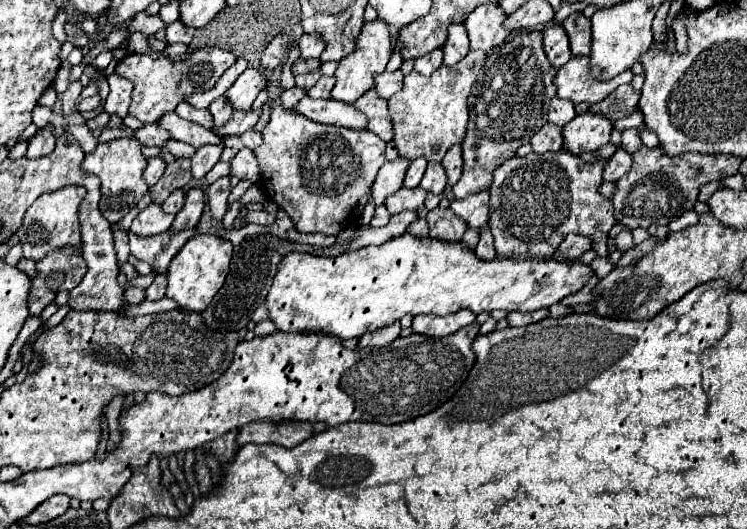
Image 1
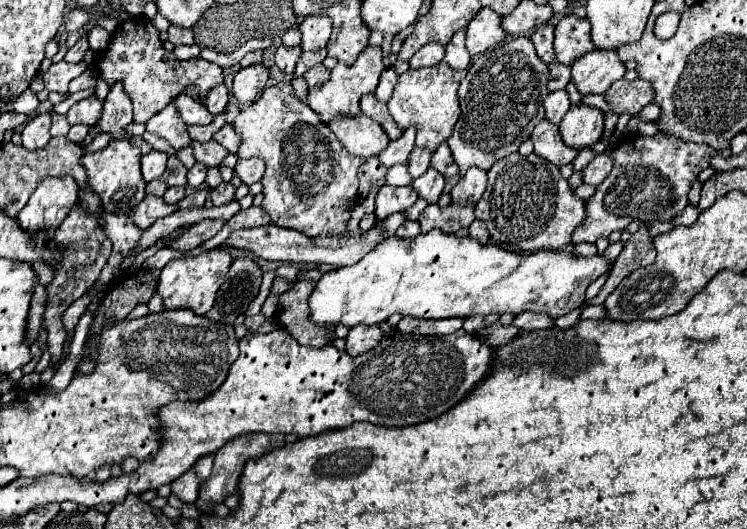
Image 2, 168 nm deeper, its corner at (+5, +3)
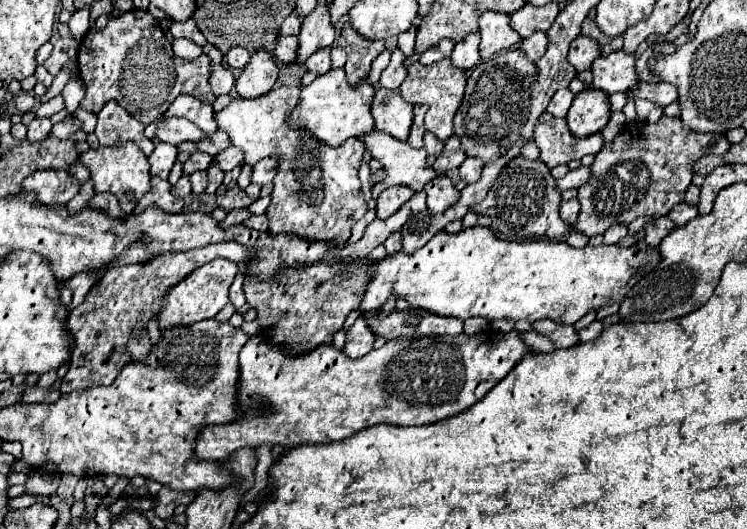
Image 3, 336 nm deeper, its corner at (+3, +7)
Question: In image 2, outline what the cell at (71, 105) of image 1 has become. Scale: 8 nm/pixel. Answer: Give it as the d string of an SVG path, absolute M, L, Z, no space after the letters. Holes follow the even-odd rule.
M62 60L58 64L52 64L48 68L48 72L42 76L44 78L44 86L46 86L46 90L56 90L60 94L66 94L68 82L78 78L84 70L86 70L86 62L68 64L68 62Z

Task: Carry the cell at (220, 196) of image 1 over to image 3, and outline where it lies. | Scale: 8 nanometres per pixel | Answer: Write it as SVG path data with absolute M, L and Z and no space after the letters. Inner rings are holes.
M234 186L234 188L228 188L226 194L216 196L216 202L218 202L220 210L228 212L228 210L234 210L234 208L248 208L252 204L252 198L248 198L242 188Z

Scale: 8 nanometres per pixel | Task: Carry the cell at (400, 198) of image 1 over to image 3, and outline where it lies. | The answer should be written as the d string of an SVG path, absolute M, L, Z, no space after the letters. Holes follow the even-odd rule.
M392 186L386 188L380 196L378 196L378 206L376 206L376 214L378 218L388 218L392 216L404 202L408 202L414 196L412 188L406 186Z

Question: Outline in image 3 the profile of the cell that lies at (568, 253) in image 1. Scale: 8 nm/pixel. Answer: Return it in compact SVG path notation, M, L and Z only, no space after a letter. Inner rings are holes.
M662 116L656 124L628 124L624 126L622 134L614 142L608 142L602 146L602 150L596 154L596 160L592 164L592 176L590 180L578 188L578 200L580 200L580 214L574 224L574 230L586 234L586 236L596 236L604 234L606 228L612 224L630 224L632 220L646 216L646 218L658 218L666 216L672 206L684 202L684 194L688 186L692 184L692 168L696 160L704 154L722 155L731 146L725 135L700 134L694 130L688 130L682 126L680 118L670 118Z

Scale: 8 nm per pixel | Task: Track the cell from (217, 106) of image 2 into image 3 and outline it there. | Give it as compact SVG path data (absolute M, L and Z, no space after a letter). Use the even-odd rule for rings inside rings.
M206 44L204 48L204 54L210 56L210 62L212 62L212 78L210 78L210 86L212 86L212 92L216 96L222 96L222 94L230 94L232 86L234 86L234 76L228 68L222 66L222 54L218 48L214 48L214 44Z

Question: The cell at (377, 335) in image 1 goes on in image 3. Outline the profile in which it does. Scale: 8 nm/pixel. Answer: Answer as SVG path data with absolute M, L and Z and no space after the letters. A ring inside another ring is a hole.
M360 316L360 318L350 326L350 330L346 332L344 352L346 352L350 358L362 358L362 356L366 356L366 354L372 350L374 338L376 338L374 332L368 328L366 320Z

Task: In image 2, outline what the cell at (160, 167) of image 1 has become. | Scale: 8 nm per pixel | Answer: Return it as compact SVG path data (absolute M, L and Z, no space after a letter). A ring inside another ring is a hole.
M156 150L142 156L142 176L144 176L144 180L152 182L154 178L160 178L166 170L166 160L168 160L168 154L156 152Z

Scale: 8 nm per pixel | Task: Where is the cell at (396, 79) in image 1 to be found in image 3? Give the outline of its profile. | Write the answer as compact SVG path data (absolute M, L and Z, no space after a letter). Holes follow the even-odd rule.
M394 50L392 52L392 58L390 58L390 64L384 68L382 76L380 76L380 86L382 88L388 88L388 90L398 90L402 80L406 78L406 68L402 68L402 60L406 56L400 52L400 50Z

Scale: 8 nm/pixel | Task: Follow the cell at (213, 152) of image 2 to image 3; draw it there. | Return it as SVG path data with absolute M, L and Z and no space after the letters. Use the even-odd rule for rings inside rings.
M230 146L230 148L222 150L222 152L218 152L218 156L214 156L214 164L218 164L218 166L222 168L222 172L228 172L228 170L232 170L234 166L244 164L242 152L240 152L238 148Z

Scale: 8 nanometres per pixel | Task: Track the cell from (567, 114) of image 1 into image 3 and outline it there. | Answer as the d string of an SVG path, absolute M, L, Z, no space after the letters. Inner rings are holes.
M560 88L560 90L552 96L552 100L550 100L550 104L548 104L546 110L548 110L552 116L566 118L566 112L568 112L568 108L570 108L570 104L572 104L572 98L574 98L574 94L570 92L570 88Z

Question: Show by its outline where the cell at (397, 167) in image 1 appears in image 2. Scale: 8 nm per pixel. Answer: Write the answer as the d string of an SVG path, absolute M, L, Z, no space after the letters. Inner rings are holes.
M416 126L406 128L400 140L394 140L392 144L388 144L388 152L380 156L380 164L384 164L386 168L390 168L392 164L406 164L414 148L414 138L416 138Z

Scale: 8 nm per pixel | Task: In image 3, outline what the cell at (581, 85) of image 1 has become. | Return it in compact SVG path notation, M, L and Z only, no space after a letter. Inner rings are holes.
M622 50L596 58L590 68L592 86L598 90L604 90L606 94L626 92L638 80L634 72L634 62L636 58L632 54L624 54Z

